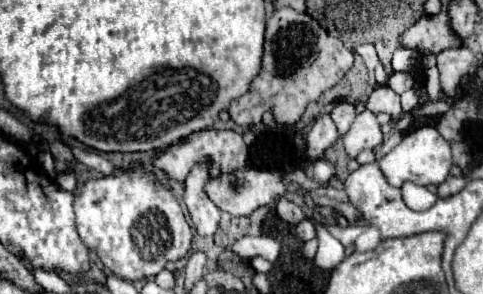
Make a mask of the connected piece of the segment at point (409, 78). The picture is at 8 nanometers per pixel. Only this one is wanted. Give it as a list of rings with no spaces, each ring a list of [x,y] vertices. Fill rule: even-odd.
[[[408,72],[394,73],[389,77],[388,86],[401,95],[414,85],[414,77]]]

